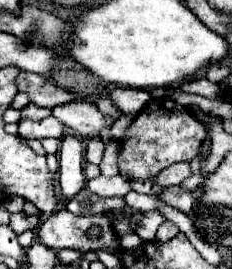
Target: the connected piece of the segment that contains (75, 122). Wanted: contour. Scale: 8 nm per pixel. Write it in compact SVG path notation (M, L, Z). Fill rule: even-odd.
M69 102L53 108L53 116L79 134L97 136L105 128L105 116L91 102Z

